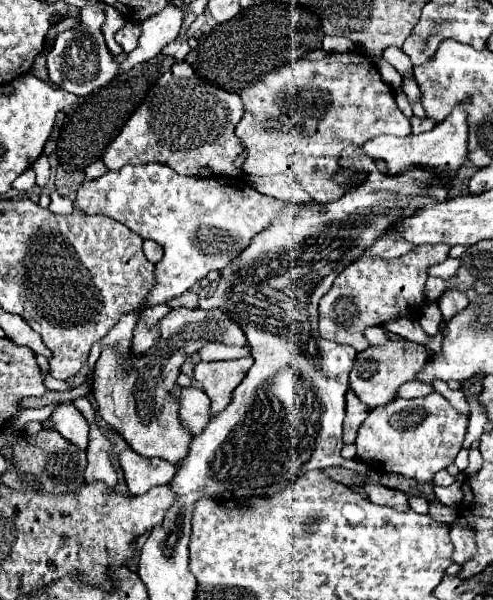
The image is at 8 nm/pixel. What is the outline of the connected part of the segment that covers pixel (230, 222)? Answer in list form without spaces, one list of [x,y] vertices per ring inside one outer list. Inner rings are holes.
[[[163,163],[125,165],[119,171],[107,171],[93,181],[85,181],[77,191],[75,205],[87,215],[101,213],[127,225],[143,239],[157,241],[165,251],[159,265],[155,265],[153,293],[147,295],[137,311],[125,313],[117,327],[103,337],[103,345],[119,345],[119,351],[125,355],[131,345],[131,329],[145,309],[189,291],[191,285],[203,279],[211,269],[221,271],[283,207],[295,207],[253,191],[243,179],[219,175],[207,179],[183,177]]]

